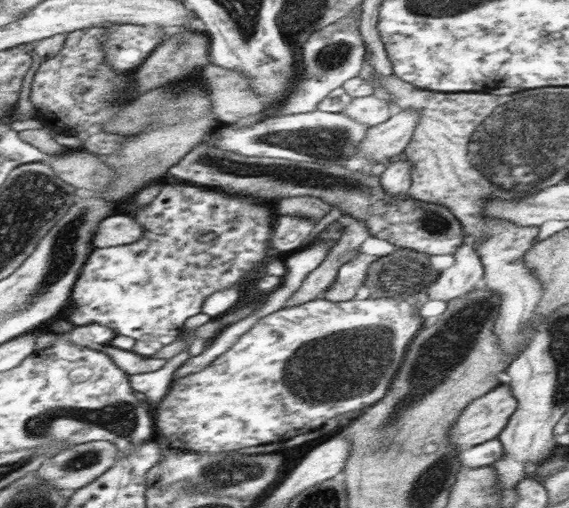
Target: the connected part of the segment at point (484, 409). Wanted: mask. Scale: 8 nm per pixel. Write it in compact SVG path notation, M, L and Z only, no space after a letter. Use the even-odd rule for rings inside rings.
M508 381L485 393L482 397L474 399L458 416L454 429L450 432L450 444L454 445L456 450L461 451L463 445L472 447L497 438L509 423L510 416L517 411L517 405L518 400Z

